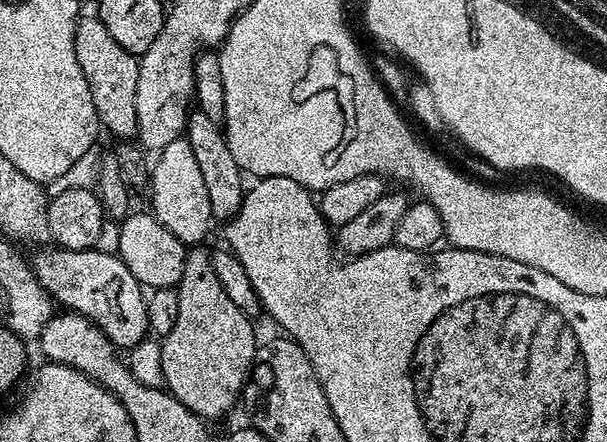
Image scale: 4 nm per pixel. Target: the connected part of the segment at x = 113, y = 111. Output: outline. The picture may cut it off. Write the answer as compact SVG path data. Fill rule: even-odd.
M97 16L80 17L75 23L75 51L77 52L77 64L81 64L81 72L85 76L85 84L93 96L93 108L99 117L100 127L111 134L116 134L116 139L131 140L138 135L137 128L137 76L139 75L139 60L134 54L130 54L113 36L109 36L109 28Z

